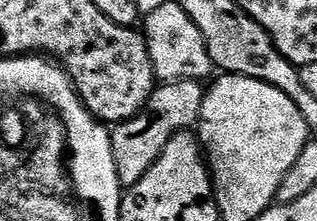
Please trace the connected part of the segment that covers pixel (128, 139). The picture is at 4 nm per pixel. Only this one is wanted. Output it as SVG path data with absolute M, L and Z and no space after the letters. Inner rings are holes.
M181 81L158 85L149 98L148 106L140 114L128 118L126 122L116 123L112 127L111 148L122 187L128 188L139 184L147 168L151 168L151 164L159 160L163 148L167 148L170 140L176 134L198 125L205 92L206 87L200 81Z

